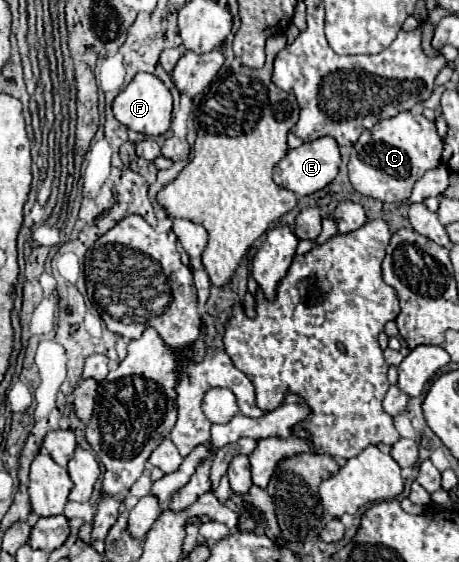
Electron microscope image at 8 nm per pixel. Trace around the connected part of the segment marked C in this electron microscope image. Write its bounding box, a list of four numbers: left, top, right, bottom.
[349,110,443,202]

